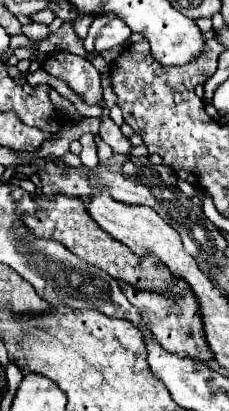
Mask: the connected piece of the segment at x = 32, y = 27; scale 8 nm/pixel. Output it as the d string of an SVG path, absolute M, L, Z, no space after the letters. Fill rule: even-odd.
M38 22L22 26L22 32L32 40L46 40L50 36L50 28L46 24L38 24Z

